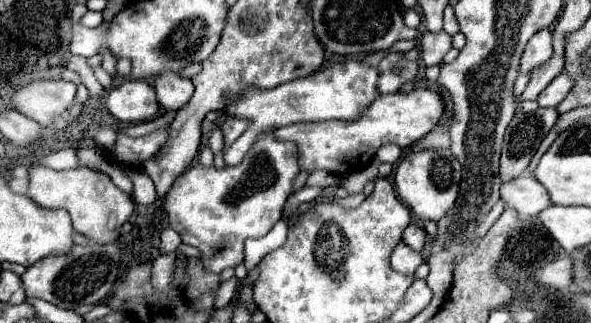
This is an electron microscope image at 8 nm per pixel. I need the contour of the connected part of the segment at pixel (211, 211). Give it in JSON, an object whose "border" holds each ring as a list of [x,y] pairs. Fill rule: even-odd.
{"border":[[[267,130],[259,134],[259,140],[249,150],[247,158],[239,166],[225,166],[223,170],[217,168],[203,168],[201,164],[187,168],[171,186],[165,196],[165,212],[169,218],[169,226],[179,232],[183,244],[195,246],[201,250],[201,262],[209,272],[223,272],[229,266],[237,266],[243,262],[243,240],[265,236],[273,224],[281,218],[281,208],[287,196],[293,192],[293,178],[299,174],[297,164],[297,148],[289,142],[279,142]]]}

